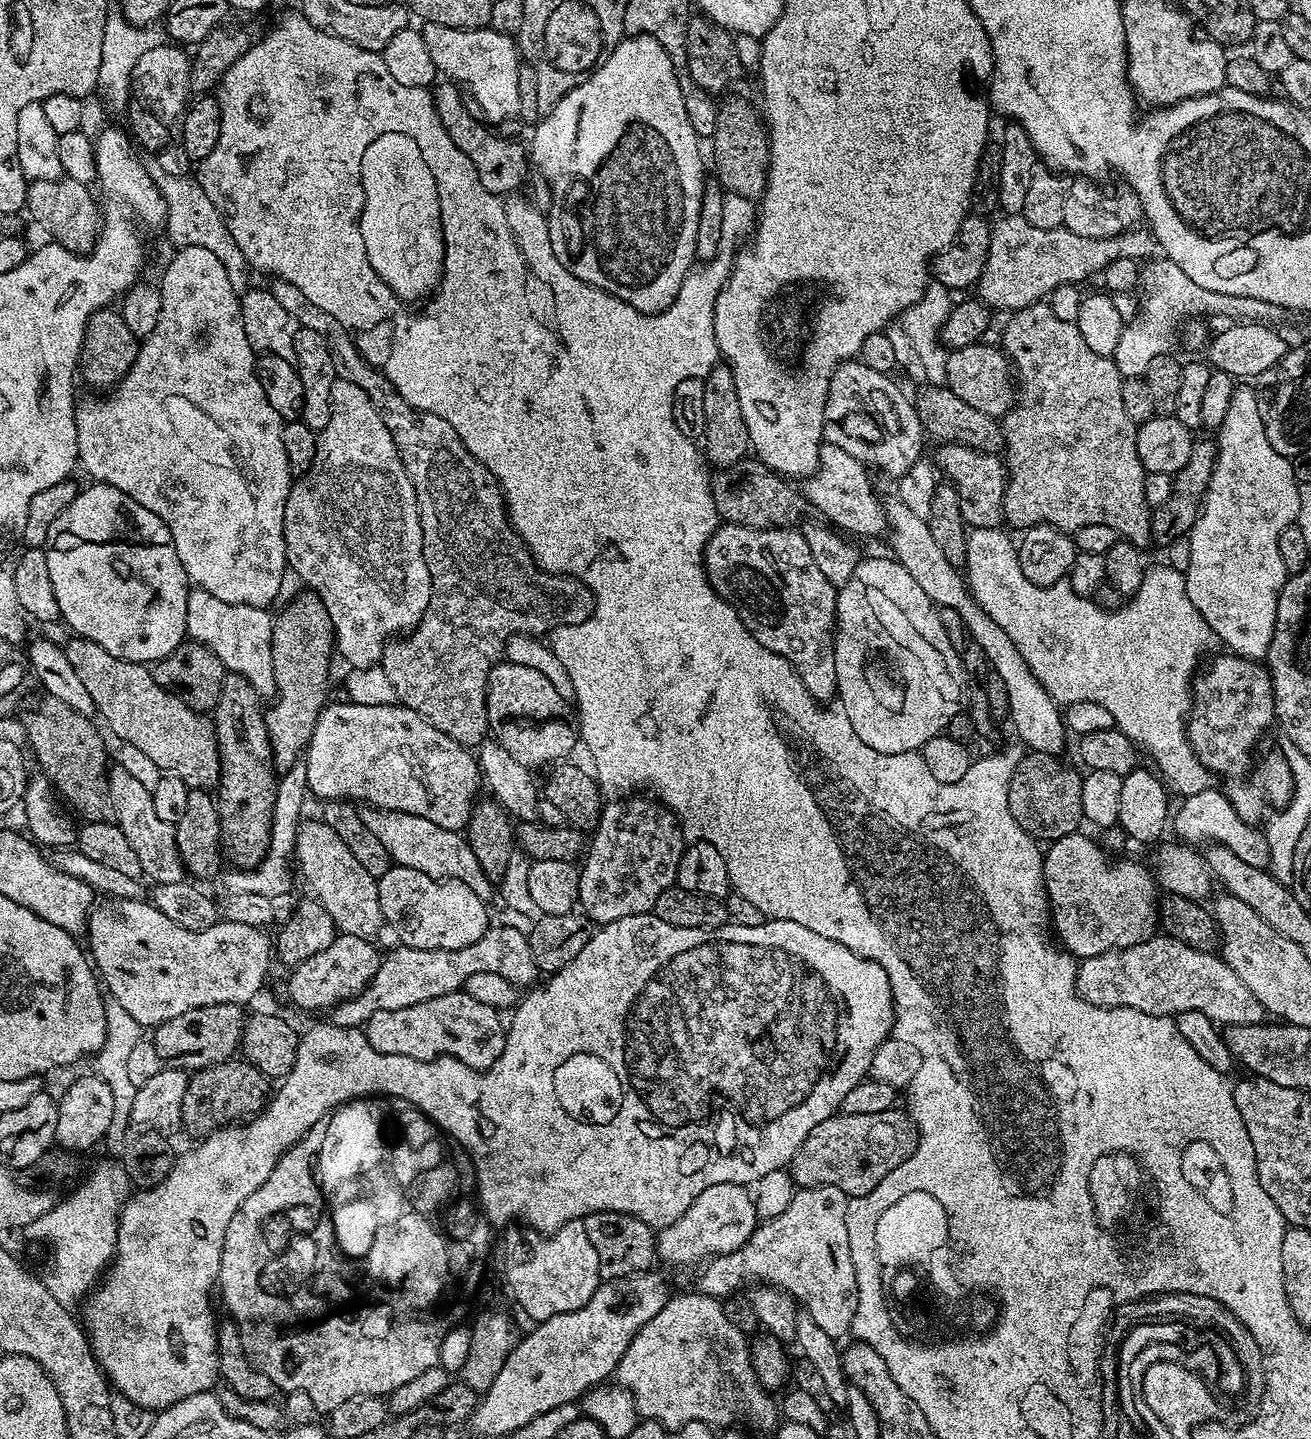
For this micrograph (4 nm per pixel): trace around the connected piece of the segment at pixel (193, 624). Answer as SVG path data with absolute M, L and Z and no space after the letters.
M193 587L186 598L186 633L197 644L204 644L222 661L225 669L242 674L261 697L277 695L276 671L272 661L273 613L268 608L255 608L234 602L222 602L206 590Z

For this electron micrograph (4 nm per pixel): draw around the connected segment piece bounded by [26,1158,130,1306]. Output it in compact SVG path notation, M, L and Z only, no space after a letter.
M103 1159L89 1170L88 1177L76 1189L73 1187L59 1204L26 1230L34 1239L52 1243L52 1257L42 1279L50 1294L65 1306L79 1305L91 1293L116 1254L120 1210L130 1195L130 1181L123 1163Z

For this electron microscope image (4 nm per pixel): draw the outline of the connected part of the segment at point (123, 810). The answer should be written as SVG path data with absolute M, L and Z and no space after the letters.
M118 762L113 763L108 773L108 796L115 823L118 824L133 851L137 852L143 877L151 883L166 885L185 879L186 869L176 846L175 825L158 818L150 788L140 785Z

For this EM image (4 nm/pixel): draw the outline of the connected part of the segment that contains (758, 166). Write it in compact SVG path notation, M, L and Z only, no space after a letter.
M725 95L719 101L718 126L710 137L712 160L716 163L714 176L725 193L733 192L756 202L768 185L768 130L757 105L755 108L746 97L732 95Z

